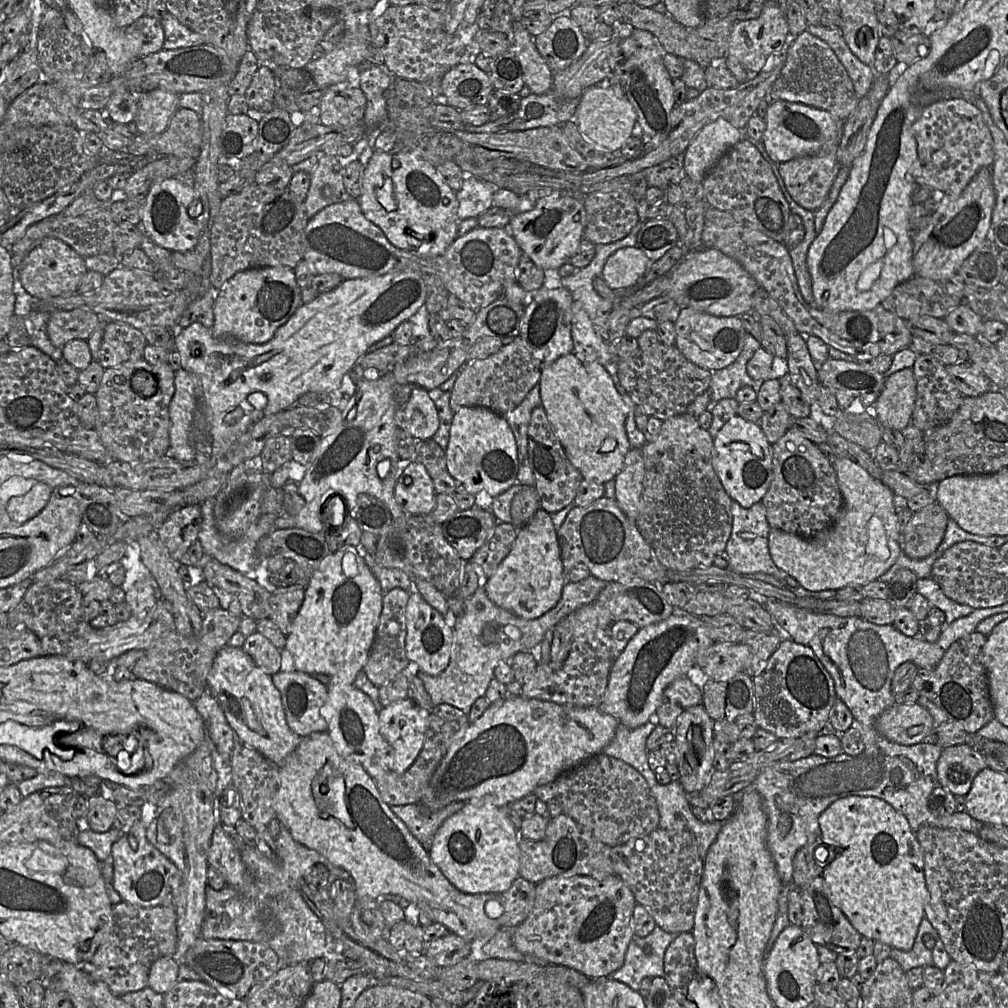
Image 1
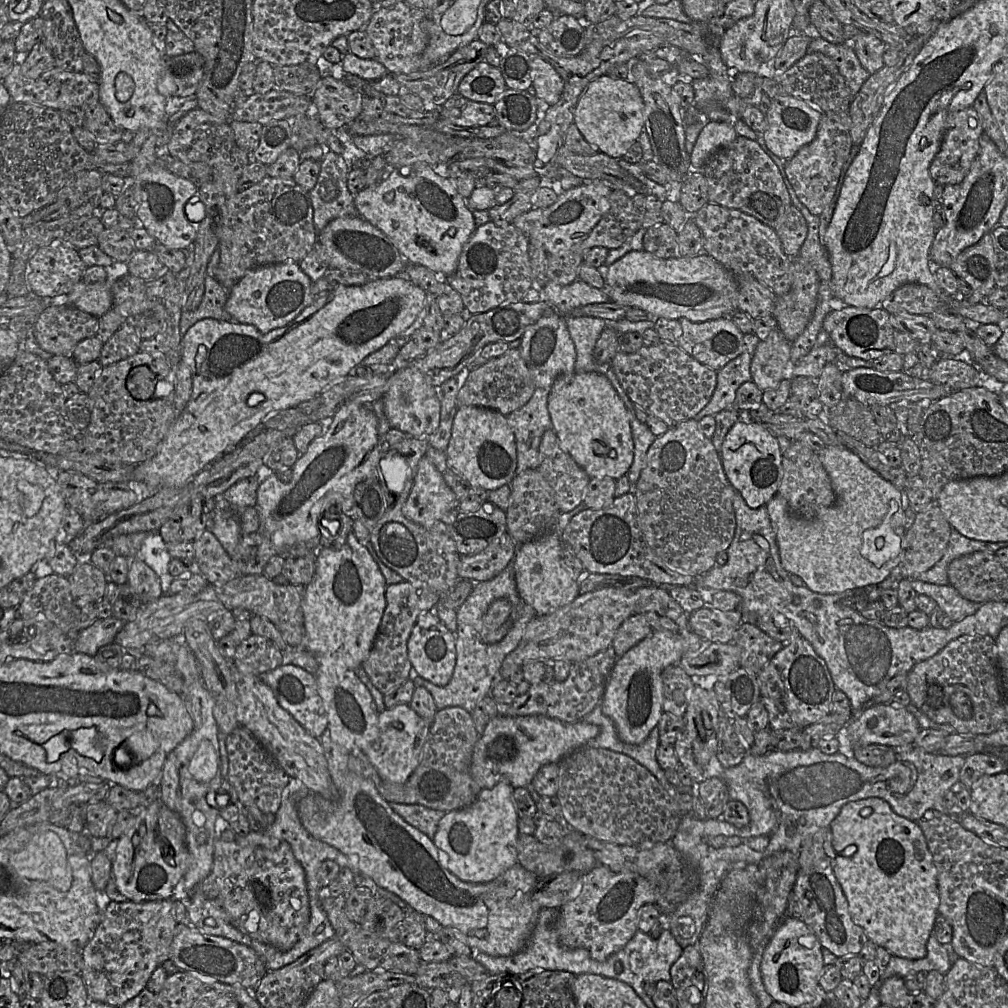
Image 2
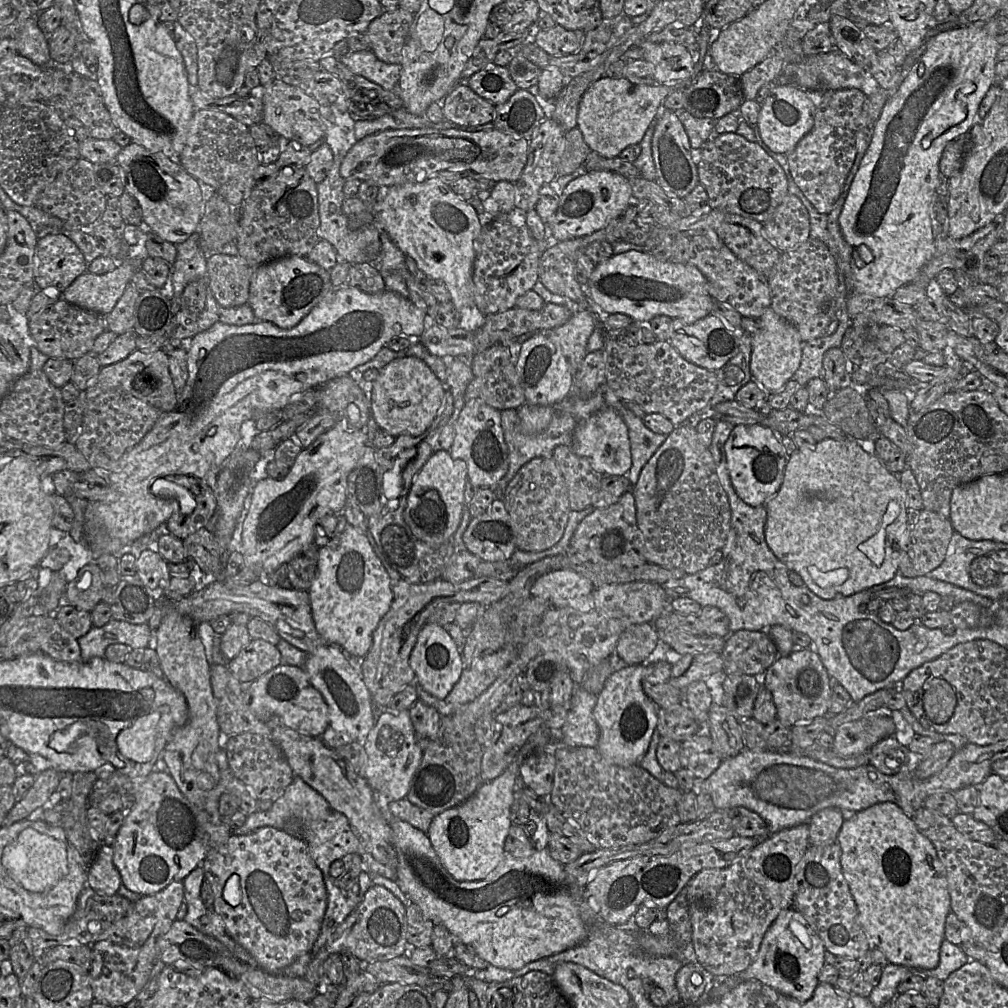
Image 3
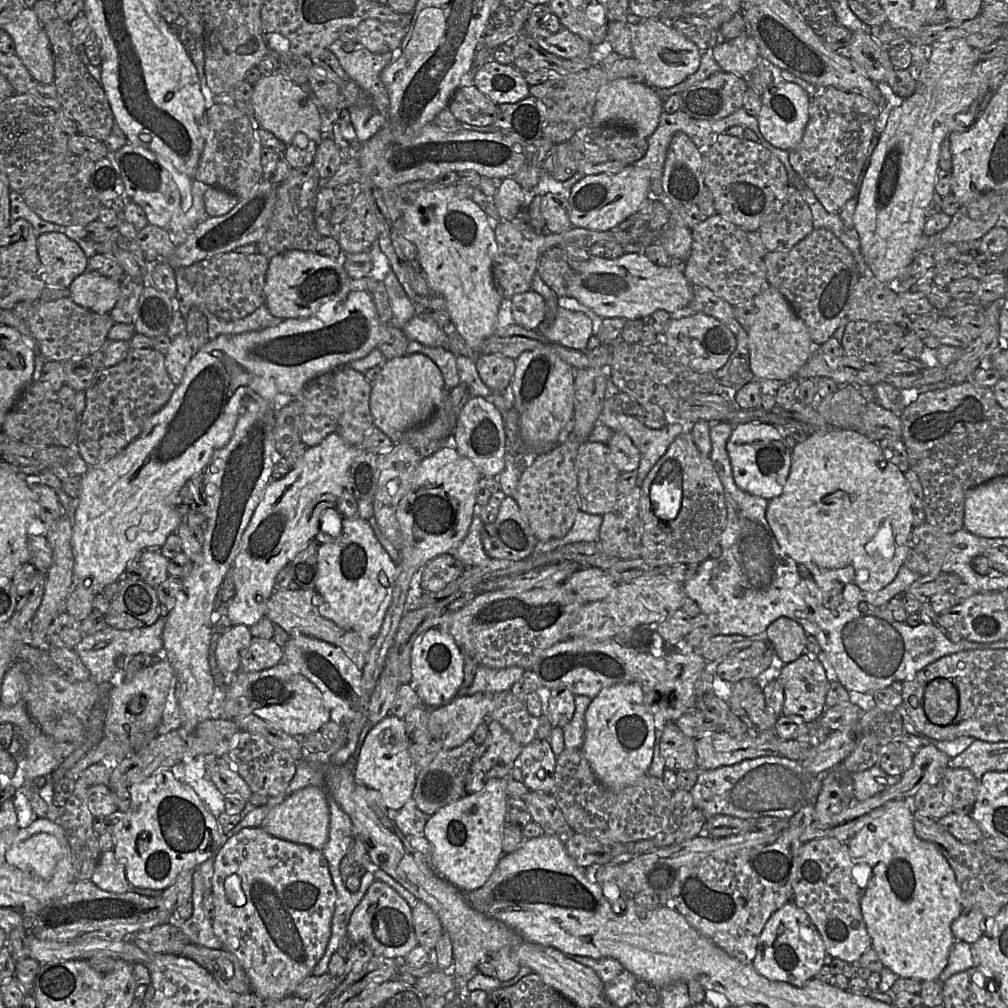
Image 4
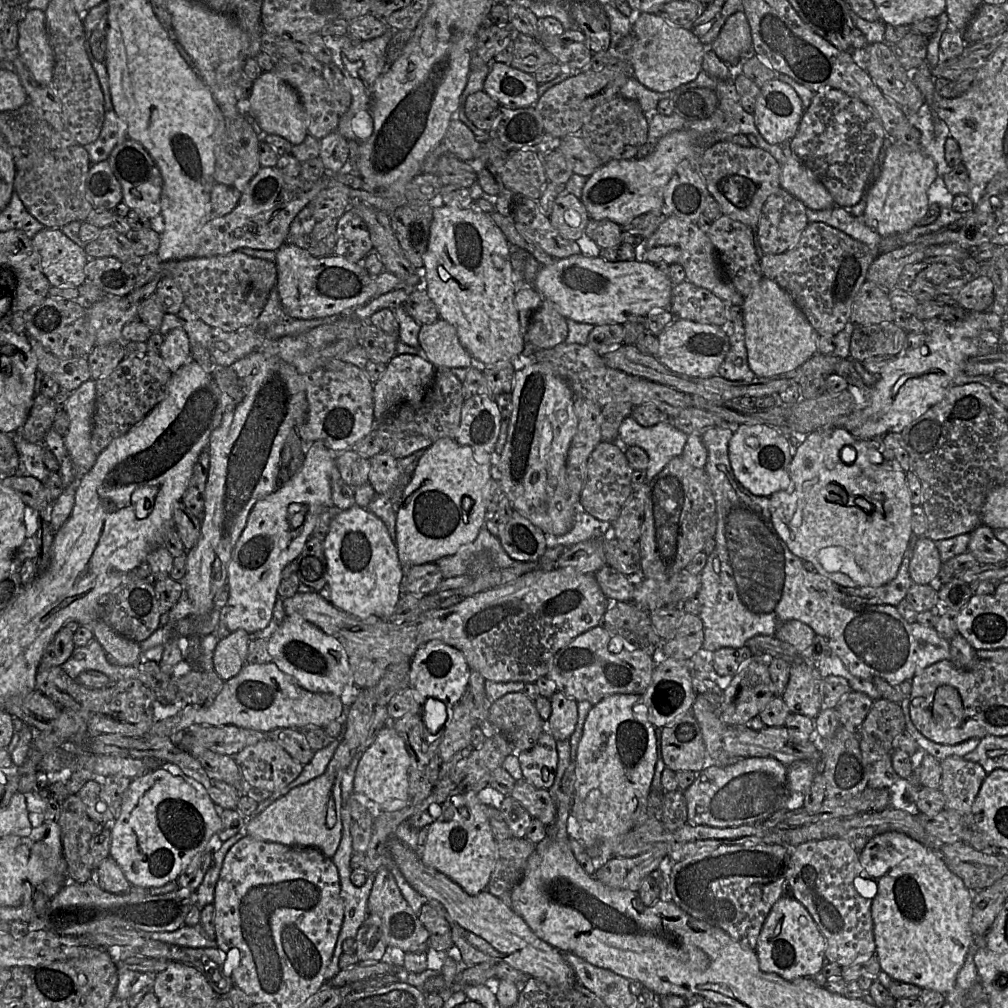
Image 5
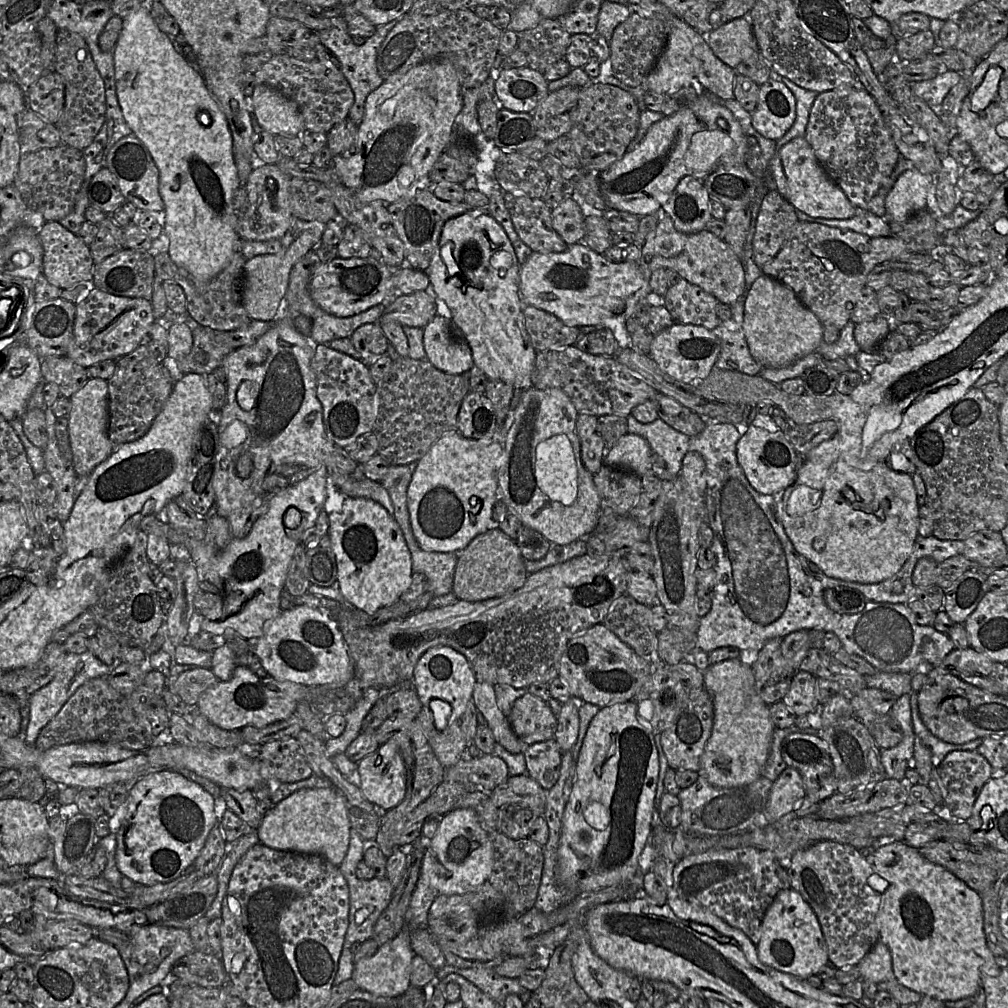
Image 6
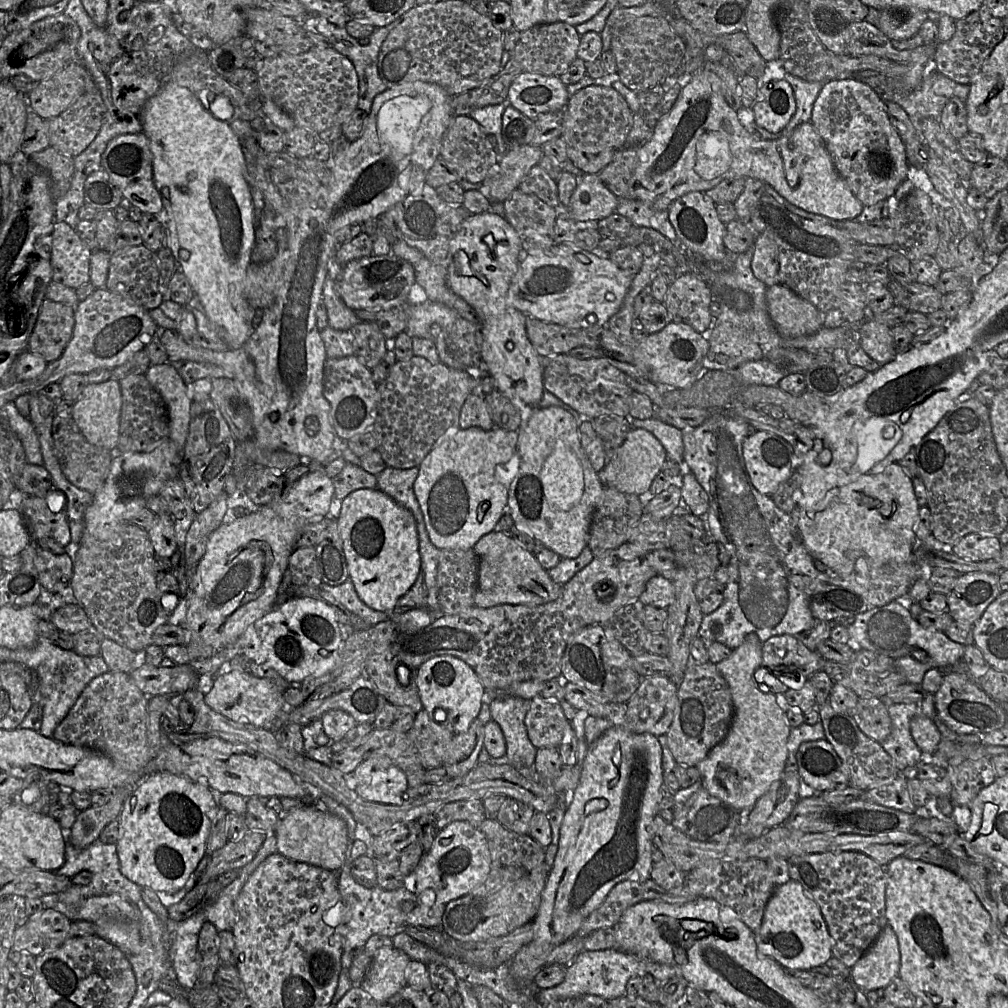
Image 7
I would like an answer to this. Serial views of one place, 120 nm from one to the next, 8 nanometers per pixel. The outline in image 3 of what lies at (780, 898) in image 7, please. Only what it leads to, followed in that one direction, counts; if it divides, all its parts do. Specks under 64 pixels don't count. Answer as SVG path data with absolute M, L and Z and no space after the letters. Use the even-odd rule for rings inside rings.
M790 907L783 910L768 928L758 953L749 967L742 973L734 975L740 975L742 980L758 980L763 985L767 985L782 994L793 997L800 1002L805 1002L812 997L819 983L818 974L825 964L825 951L823 941L814 932L803 915L794 907Z

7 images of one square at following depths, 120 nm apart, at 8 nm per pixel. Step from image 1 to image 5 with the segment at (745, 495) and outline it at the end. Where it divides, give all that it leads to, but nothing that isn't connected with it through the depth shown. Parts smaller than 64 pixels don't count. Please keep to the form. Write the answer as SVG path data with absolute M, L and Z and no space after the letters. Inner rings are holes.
M740 424L729 441L728 454L736 479L752 494L770 497L791 487L790 465L793 456L789 440L779 429L765 424Z

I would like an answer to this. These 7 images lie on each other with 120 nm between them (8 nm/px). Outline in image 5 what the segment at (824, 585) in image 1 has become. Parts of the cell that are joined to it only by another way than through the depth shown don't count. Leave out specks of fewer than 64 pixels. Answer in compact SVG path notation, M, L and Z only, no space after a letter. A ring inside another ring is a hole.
M821 427L808 435L793 457L790 465L791 487L787 490L775 492L769 497L772 523L789 550L799 558L811 562L821 575L833 580L838 585L848 587L879 587L887 584L896 576L908 548L912 535L913 504L907 483L907 475L902 471L901 466L896 460L889 461L885 458L885 451L883 438L882 443L857 442L851 433L844 428Z

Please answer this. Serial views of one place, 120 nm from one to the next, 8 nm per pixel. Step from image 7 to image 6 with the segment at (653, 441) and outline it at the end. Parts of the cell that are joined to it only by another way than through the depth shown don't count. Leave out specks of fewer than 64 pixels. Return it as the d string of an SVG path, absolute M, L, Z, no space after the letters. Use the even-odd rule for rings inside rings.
M626 433L604 456L607 466L632 472L639 477L650 469L652 450L643 437Z

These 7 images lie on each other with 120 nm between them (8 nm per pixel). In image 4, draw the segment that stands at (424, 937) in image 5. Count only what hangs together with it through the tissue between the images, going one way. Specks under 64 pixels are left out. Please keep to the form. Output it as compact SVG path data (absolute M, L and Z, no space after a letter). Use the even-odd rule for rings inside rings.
M375 880L362 901L353 911L347 926L347 937L353 945L366 943L375 957L402 959L416 946L416 938L412 908L388 884Z

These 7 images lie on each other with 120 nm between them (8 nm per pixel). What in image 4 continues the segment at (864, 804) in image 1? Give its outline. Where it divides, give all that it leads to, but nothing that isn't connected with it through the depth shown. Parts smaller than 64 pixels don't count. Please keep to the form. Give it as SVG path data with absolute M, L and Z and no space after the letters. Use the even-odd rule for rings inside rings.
M903 800L888 802L883 806L881 814L864 825L847 841L847 845L854 863L865 864L869 868L860 905L871 947L875 949L883 965L898 977L924 982L938 980L946 967L950 949L956 941L951 924L963 908L954 871L932 843L917 836L913 825L914 813Z

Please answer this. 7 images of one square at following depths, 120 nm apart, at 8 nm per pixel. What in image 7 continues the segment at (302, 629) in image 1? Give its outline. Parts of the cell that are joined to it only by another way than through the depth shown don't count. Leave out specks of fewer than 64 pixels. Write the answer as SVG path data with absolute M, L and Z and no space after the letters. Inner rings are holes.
M358 489L341 501L336 519L349 579L358 597L373 610L391 613L420 572L417 527L412 513L379 489Z

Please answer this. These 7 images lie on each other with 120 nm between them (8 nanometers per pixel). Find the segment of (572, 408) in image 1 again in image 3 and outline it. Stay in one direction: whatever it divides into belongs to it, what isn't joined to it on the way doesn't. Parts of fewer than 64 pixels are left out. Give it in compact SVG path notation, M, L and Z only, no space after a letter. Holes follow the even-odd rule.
M608 408L579 423L575 428L572 450L585 458L592 468L603 475L626 475L632 466L628 428L614 409Z

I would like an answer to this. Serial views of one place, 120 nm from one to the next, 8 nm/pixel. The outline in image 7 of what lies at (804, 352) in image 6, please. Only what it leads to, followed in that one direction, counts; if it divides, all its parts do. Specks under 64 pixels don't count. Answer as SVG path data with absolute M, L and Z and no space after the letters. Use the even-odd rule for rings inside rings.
M787 286L767 287L766 302L769 316L784 338L810 335L823 327L825 313Z

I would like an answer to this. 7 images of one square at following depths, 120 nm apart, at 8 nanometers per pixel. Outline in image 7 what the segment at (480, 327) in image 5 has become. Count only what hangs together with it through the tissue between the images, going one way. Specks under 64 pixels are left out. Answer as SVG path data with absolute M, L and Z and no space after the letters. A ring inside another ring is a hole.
M491 210L469 215L449 244L447 284L475 312L482 333L481 357L497 389L518 408L537 407L544 393L541 358L528 339L525 314L508 304L508 290L523 255L521 241L505 216Z

